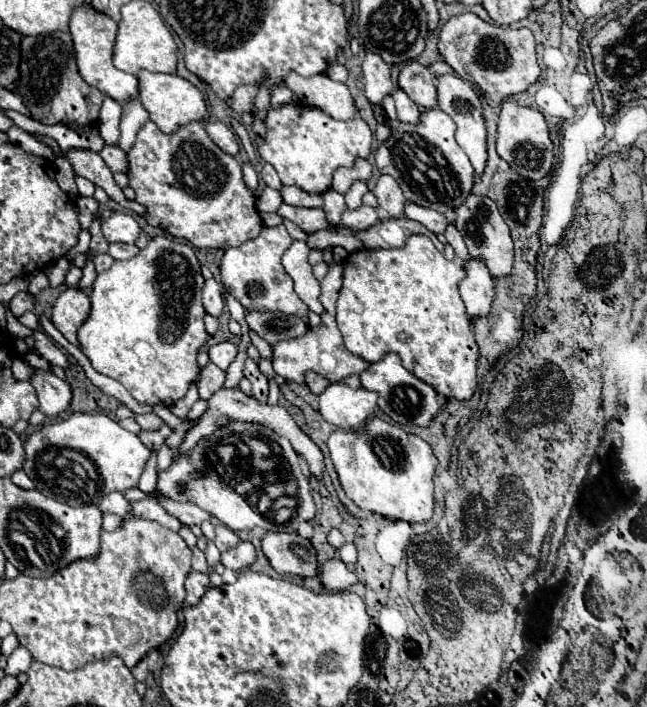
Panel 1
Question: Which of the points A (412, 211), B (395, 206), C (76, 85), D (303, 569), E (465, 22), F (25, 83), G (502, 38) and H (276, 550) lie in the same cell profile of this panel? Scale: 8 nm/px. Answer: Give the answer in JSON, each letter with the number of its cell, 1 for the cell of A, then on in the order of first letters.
{"A":1,"B":2,"C":3,"D":4,"E":5,"F":3,"G":5,"H":4}

